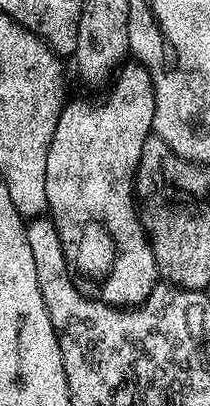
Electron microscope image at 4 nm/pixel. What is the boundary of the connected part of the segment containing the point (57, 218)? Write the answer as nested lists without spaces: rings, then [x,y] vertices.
[[[126,63],[121,66],[120,76],[113,85],[114,90],[99,105],[70,99],[62,106],[52,143],[48,143],[44,191],[48,191],[48,216],[58,232],[62,254],[76,291],[105,305],[137,307],[146,302],[160,281],[150,240],[146,238],[142,220],[138,217],[134,191],[134,175],[138,171],[140,151],[151,137],[154,127],[154,84],[142,65]]]

